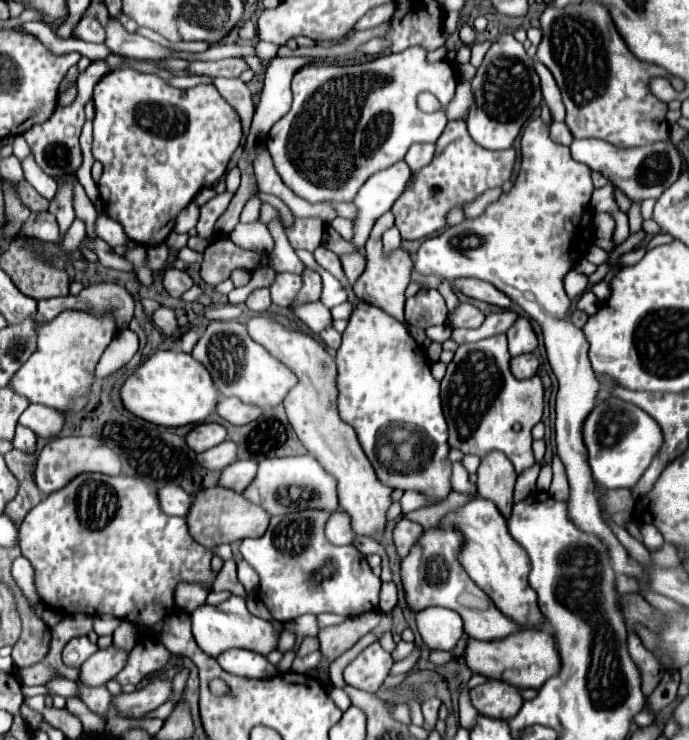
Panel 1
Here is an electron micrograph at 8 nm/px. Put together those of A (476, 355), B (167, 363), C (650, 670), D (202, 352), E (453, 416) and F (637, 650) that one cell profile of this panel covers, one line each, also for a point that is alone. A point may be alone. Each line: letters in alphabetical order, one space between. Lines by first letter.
A E
B
C F
D

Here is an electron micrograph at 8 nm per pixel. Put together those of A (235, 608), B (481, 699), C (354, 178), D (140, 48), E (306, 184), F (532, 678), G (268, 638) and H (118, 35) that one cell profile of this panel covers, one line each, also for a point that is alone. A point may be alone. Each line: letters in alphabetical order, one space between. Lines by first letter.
A G
B
C E
D H
F

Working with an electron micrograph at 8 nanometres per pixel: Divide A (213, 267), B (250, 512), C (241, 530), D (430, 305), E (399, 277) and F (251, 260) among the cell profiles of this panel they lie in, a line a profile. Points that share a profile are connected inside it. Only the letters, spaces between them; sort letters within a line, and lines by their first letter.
A F
B C
D
E

